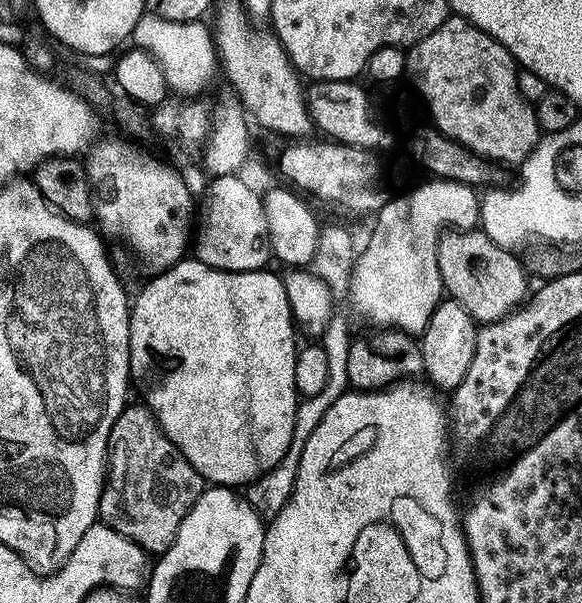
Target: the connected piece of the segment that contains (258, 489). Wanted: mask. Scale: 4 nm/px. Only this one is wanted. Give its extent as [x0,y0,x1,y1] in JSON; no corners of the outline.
[246,307,354,519]

